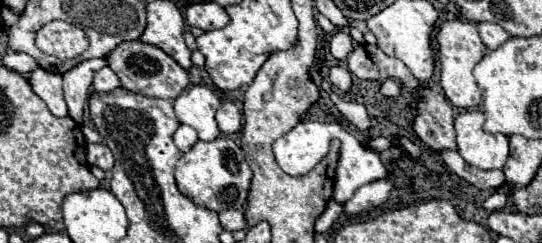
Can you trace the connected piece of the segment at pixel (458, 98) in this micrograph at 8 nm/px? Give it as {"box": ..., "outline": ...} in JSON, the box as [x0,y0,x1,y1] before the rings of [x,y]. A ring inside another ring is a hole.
{"box":[437,20,487,108],"outline":[[[447,20],[441,24],[441,30],[437,34],[439,42],[439,62],[441,62],[441,88],[447,96],[447,100],[457,108],[475,108],[481,104],[481,90],[477,88],[477,82],[473,78],[473,68],[477,62],[485,56],[487,48],[483,46],[477,24],[465,22],[465,20]]]}

